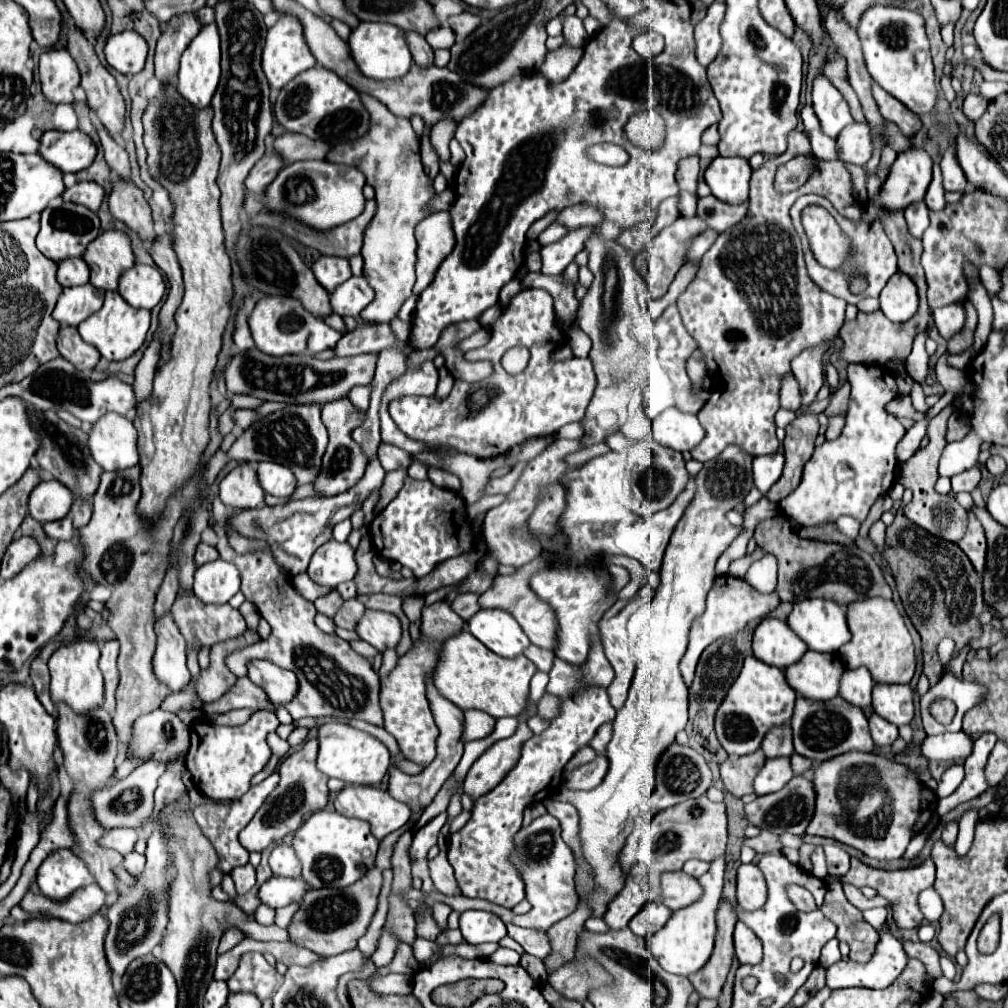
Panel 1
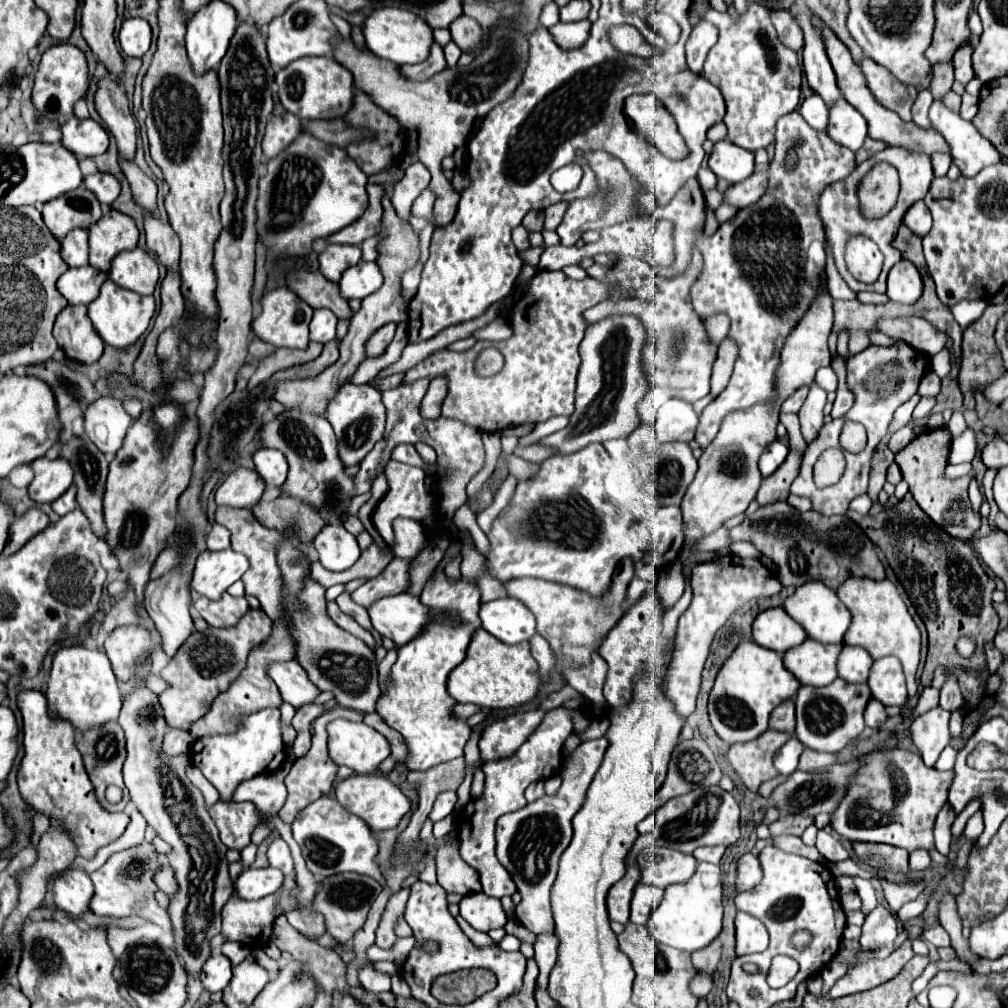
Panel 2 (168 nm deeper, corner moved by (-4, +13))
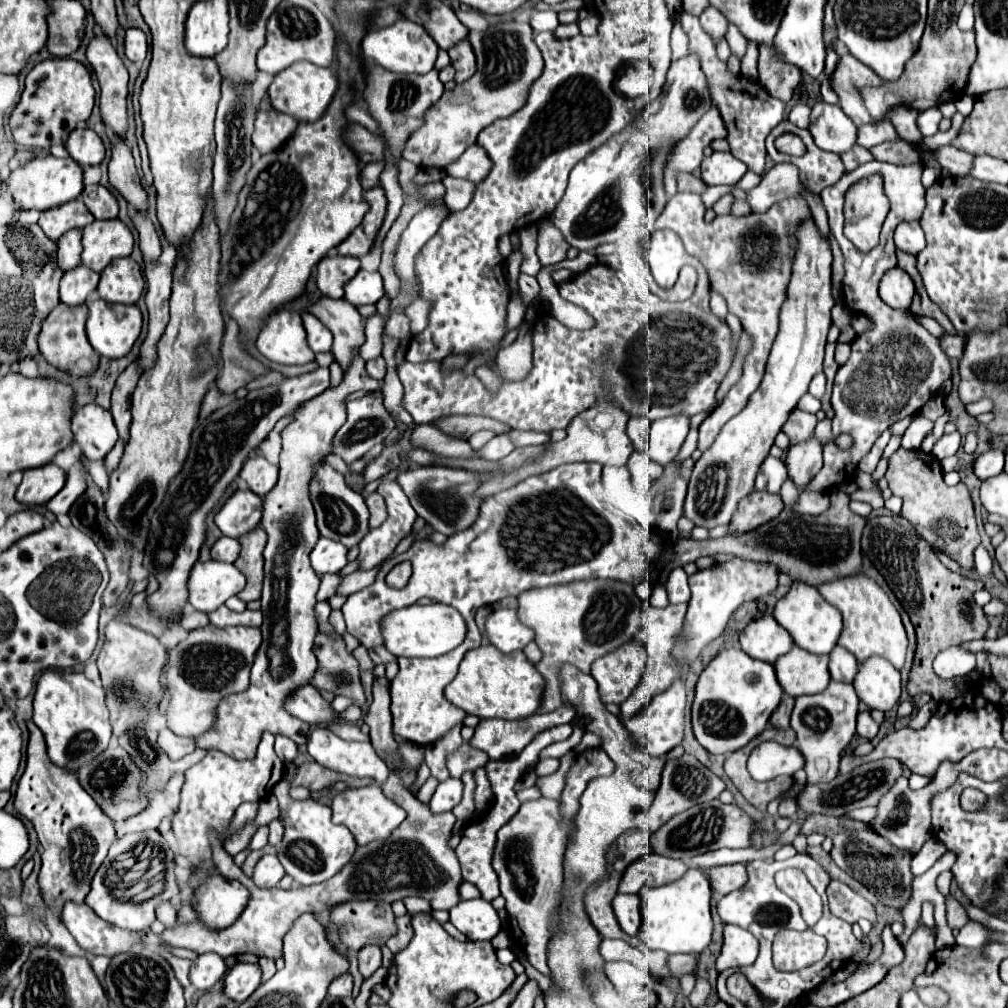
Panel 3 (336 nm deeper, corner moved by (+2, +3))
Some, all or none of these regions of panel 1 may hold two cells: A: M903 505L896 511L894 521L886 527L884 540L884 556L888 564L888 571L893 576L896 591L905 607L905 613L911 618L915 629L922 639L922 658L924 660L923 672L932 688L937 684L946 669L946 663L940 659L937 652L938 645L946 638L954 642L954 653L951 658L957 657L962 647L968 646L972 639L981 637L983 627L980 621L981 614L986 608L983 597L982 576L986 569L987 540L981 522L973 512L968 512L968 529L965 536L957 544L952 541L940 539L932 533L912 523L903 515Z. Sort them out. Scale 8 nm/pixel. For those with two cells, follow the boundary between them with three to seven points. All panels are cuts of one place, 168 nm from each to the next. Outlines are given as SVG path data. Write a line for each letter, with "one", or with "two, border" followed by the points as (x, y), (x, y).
A: two, border (955, 544), (968, 560), (981, 576)

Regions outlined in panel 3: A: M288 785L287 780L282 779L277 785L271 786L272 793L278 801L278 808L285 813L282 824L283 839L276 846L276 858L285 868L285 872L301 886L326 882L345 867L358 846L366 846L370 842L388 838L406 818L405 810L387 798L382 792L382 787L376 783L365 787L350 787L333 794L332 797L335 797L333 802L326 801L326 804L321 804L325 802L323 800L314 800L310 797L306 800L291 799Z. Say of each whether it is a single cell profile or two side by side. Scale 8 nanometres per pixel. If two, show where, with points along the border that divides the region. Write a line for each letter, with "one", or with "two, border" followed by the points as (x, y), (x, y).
A: two, border (329, 802), (331, 820), (344, 826), (358, 845)

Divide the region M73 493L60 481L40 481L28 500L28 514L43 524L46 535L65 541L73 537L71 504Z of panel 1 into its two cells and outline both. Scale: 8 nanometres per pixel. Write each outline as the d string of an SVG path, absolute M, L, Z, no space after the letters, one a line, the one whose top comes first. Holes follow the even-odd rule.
M40 481L28 500L28 514L41 524L71 515L73 493L60 481Z
M71 515L65 516L63 519L43 524L46 535L50 538L65 541L73 537L73 524Z

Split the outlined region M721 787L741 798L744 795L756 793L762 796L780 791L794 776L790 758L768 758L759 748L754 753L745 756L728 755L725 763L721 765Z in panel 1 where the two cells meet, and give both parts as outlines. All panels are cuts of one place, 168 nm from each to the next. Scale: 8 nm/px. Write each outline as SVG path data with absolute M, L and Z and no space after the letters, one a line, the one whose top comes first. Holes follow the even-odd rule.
M760 748L745 756L728 755L721 765L721 787L738 798L754 793L754 779L767 759Z
M768 758L754 779L758 796L780 791L794 776L790 758Z

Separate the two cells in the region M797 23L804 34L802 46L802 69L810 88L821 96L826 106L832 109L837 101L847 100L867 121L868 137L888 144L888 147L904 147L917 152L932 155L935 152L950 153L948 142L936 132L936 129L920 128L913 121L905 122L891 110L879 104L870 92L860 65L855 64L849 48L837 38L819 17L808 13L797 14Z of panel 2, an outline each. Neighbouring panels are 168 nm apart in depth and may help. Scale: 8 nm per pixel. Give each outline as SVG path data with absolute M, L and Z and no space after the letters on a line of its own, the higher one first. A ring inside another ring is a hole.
M808 13L797 14L796 20L804 34L802 69L807 82L810 88L821 96L826 106L832 109L837 101L844 99L844 96L838 87L831 61L827 57L821 31L818 31Z
M810 15L810 17L815 26L817 26L818 31L821 31L821 39L825 46L827 57L831 61L831 67L835 72L838 87L841 89L844 99L855 107L867 121L868 137L871 137L872 140L883 141L888 144L888 147L904 147L928 155L932 155L935 152L950 153L948 142L939 132L936 132L936 129L920 128L913 121L905 122L899 115L879 104L869 90L865 75L860 70L860 65L855 64L853 57L851 57L849 48L846 48L841 43L841 40L837 38L833 30L828 28L819 17L815 15Z

